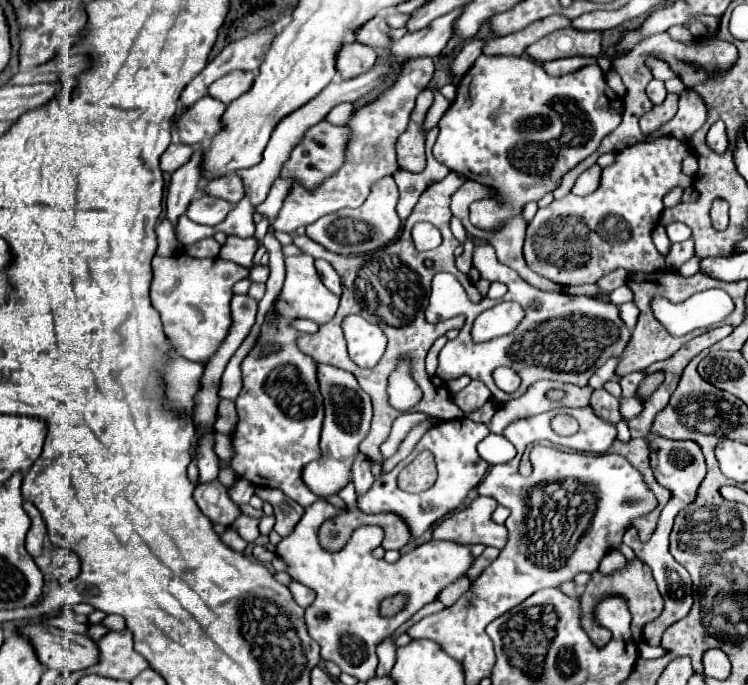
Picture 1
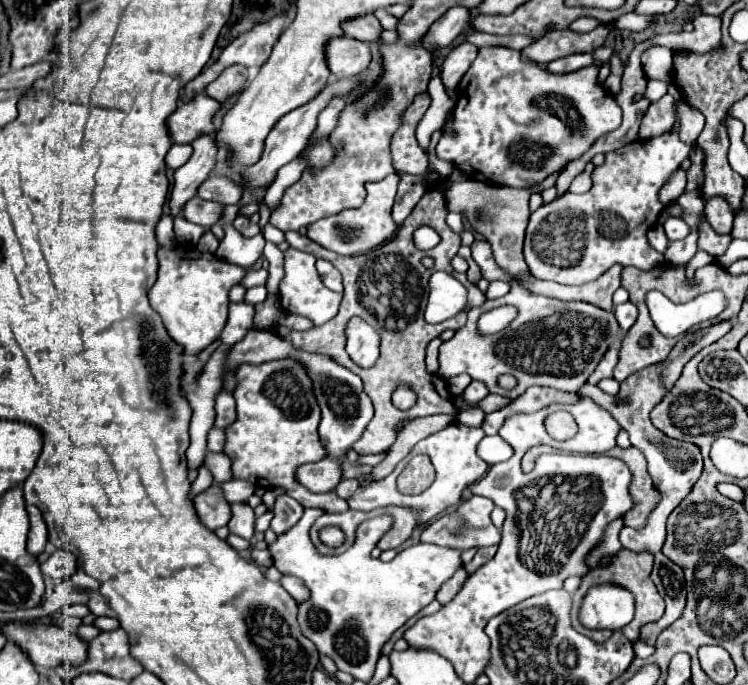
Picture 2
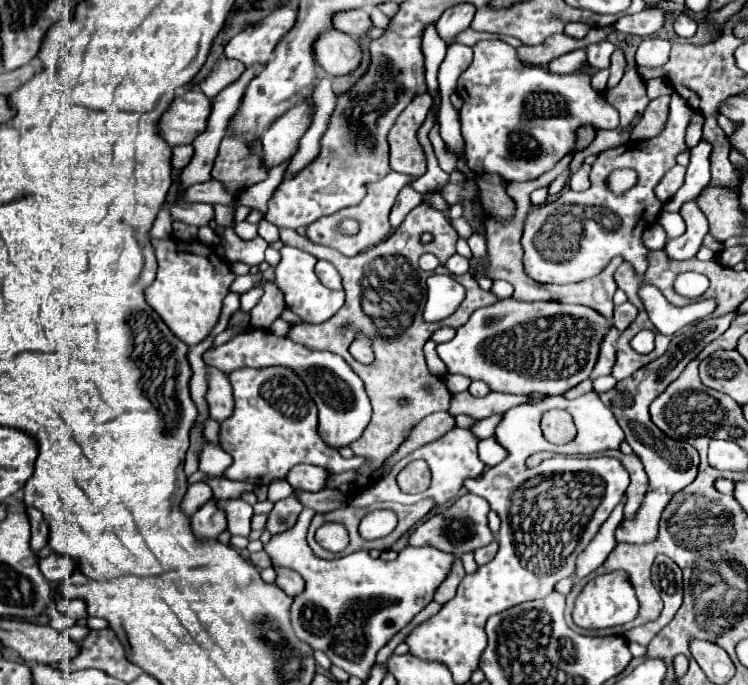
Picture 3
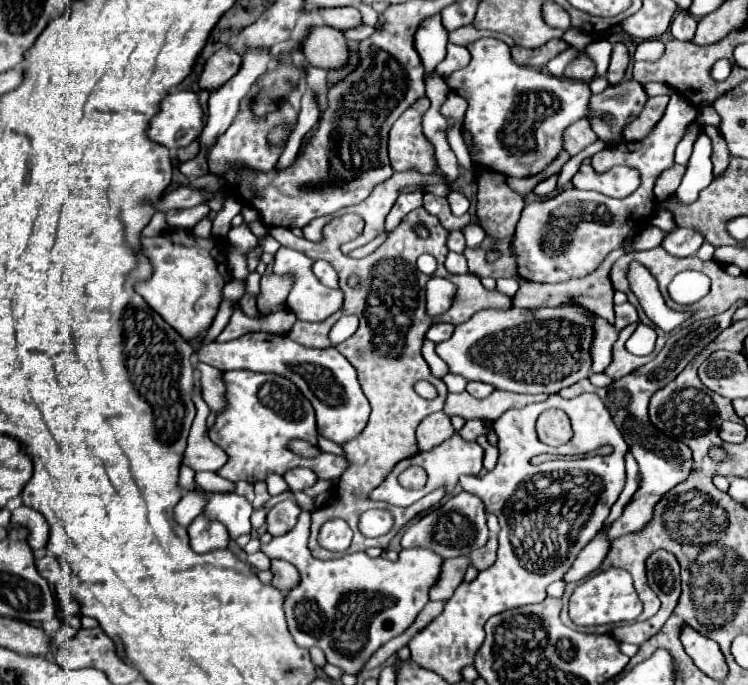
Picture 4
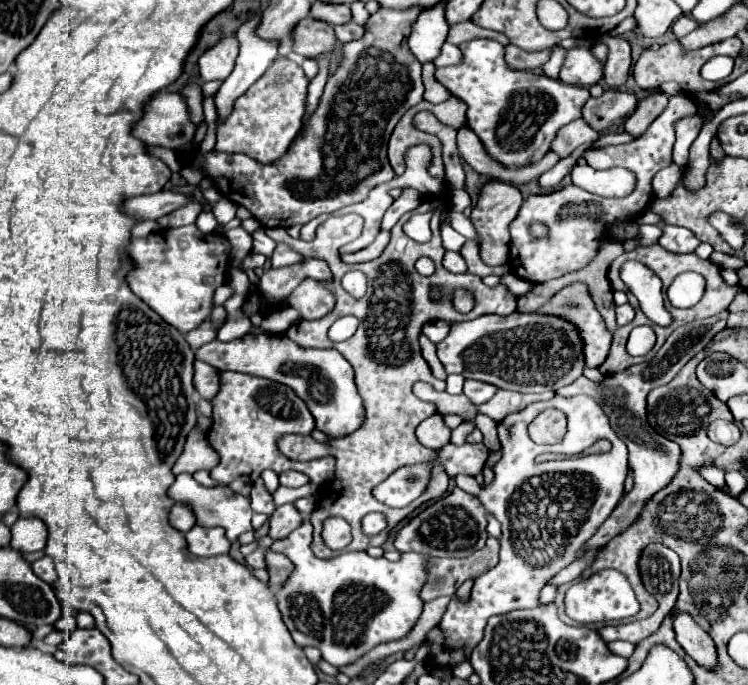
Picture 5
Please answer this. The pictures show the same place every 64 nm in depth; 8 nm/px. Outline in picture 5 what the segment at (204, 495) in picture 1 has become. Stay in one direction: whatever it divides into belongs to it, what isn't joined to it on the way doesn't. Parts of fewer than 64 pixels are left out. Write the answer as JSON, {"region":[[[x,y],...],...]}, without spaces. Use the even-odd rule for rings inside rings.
{"region":[[[194,526],[188,532],[188,550],[196,556],[216,556],[216,554],[228,554],[230,540],[224,534],[224,528],[204,528]]]}

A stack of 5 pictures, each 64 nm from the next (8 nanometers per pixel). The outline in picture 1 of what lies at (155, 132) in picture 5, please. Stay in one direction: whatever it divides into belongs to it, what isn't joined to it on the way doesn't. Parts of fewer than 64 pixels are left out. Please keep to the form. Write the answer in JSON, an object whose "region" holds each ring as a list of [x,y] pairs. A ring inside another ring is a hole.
{"region":[[[210,96],[200,98],[188,112],[184,112],[184,116],[180,116],[180,120],[176,120],[180,140],[192,146],[216,136],[222,130],[224,110],[226,106],[220,100]]]}

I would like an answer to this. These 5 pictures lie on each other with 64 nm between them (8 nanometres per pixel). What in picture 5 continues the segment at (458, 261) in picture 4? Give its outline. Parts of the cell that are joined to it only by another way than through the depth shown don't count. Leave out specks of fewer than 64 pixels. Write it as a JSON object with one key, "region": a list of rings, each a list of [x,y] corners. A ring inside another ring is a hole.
{"region":[[[458,252],[444,254],[444,268],[450,272],[466,272],[466,262]]]}

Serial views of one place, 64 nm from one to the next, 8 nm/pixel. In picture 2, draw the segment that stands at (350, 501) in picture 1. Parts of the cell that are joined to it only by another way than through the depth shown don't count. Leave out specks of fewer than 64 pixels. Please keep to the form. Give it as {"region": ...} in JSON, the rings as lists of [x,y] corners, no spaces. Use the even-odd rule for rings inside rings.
{"region":[[[344,480],[336,487],[336,493],[339,497],[348,500],[358,487],[357,480]]]}

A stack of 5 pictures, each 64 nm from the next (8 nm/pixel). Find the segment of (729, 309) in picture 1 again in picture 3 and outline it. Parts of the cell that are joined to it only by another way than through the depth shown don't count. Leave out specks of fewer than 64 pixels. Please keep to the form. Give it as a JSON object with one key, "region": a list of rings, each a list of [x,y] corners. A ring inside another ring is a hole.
{"region":[[[646,287],[639,290],[639,296],[652,324],[660,334],[672,336],[684,326],[710,316],[716,310],[714,298],[700,298],[688,306],[674,306],[668,302],[656,287]]]}

